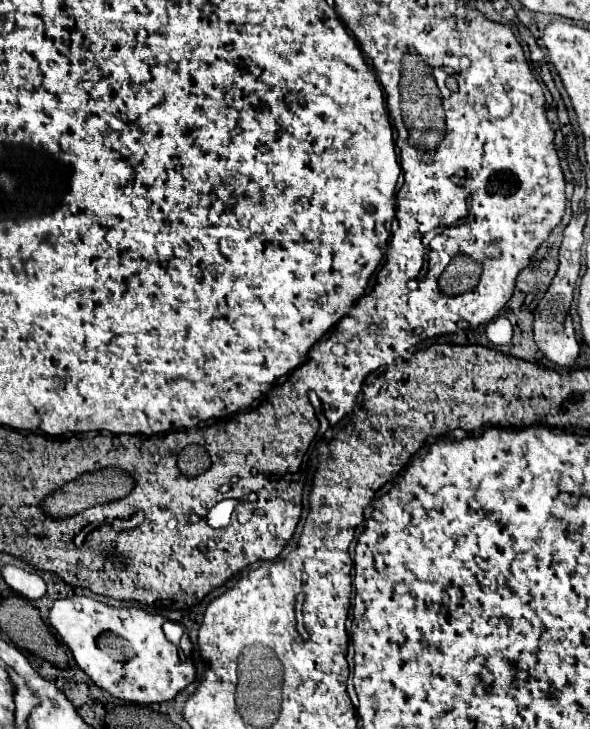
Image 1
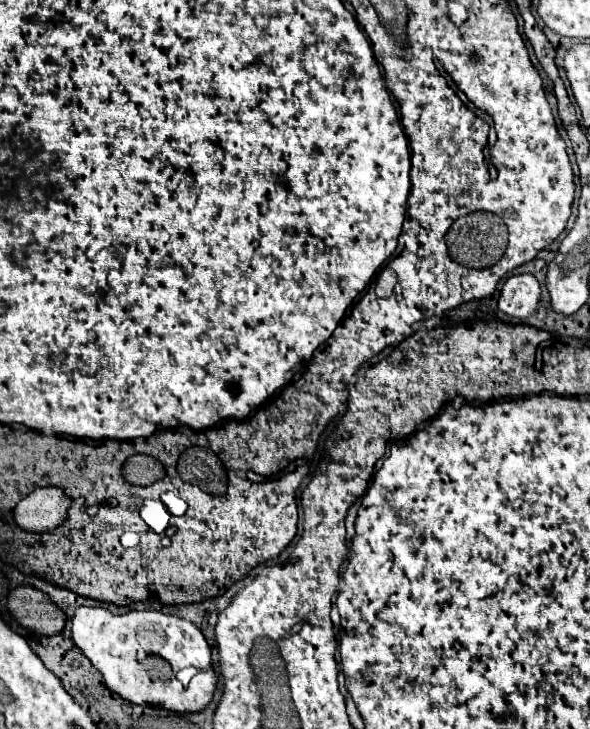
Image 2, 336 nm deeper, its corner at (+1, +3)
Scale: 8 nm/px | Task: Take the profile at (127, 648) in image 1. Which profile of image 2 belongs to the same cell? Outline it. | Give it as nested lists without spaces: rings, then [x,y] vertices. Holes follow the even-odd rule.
[[[79,607],[71,619],[71,631],[73,643],[103,673],[105,685],[129,703],[163,707],[173,713],[199,713],[215,695],[217,675],[211,665],[209,643],[193,623],[177,615],[163,615],[159,611],[115,615],[99,607]],[[183,667],[199,669],[195,687],[183,687],[175,677]]]

